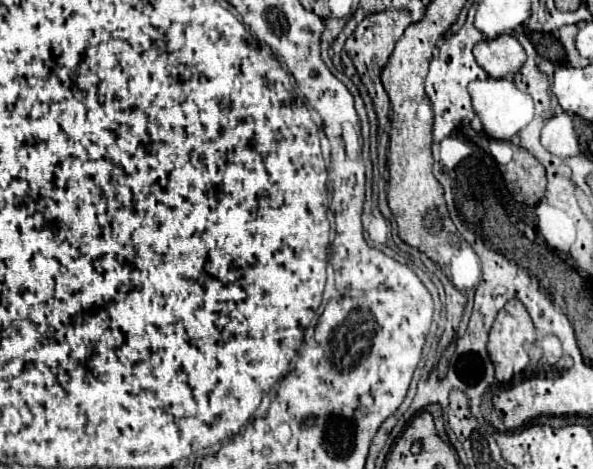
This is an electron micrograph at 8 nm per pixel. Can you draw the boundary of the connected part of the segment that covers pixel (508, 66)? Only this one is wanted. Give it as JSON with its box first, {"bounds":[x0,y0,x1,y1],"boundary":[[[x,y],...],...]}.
{"bounds":[474,33,526,79],"boundary":[[[504,33],[494,41],[482,41],[474,47],[474,57],[478,65],[492,77],[504,79],[520,71],[526,61],[526,51],[512,33]]]}

